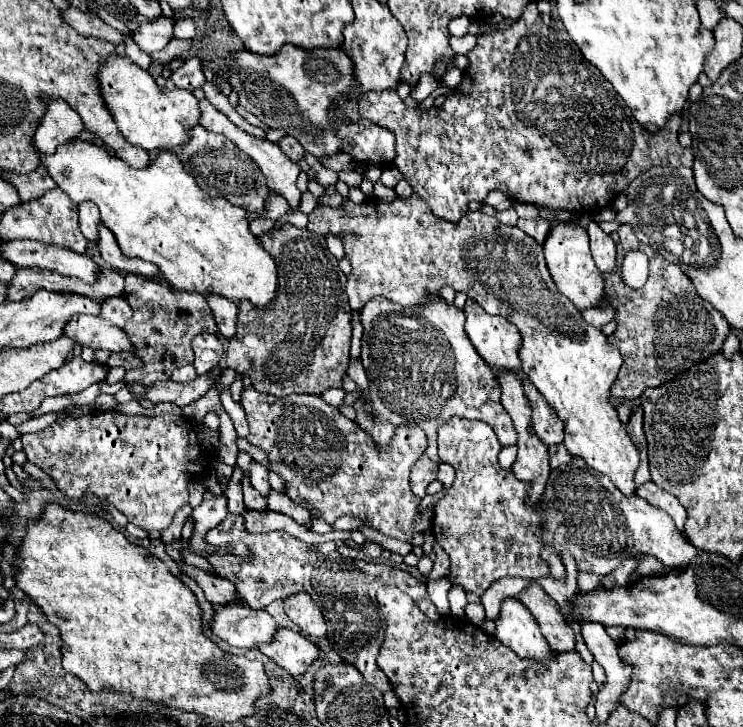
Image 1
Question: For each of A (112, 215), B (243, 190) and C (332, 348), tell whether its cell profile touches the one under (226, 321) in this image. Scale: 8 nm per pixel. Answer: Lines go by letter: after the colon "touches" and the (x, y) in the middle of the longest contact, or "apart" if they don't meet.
A: touches (222, 295)
B: apart
C: touches (235, 322)

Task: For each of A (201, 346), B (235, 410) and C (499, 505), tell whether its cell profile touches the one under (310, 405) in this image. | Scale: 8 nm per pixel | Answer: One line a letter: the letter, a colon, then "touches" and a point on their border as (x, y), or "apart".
A: apart
B: touches (246, 419)
C: touches (433, 516)

